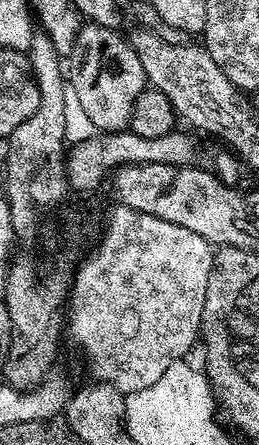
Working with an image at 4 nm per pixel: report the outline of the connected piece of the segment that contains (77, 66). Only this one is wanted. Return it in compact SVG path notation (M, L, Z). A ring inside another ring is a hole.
M84 23L69 57L69 82L77 90L78 101L100 133L122 132L129 125L134 103L148 87L141 58L131 49L130 39L119 37L113 28Z

